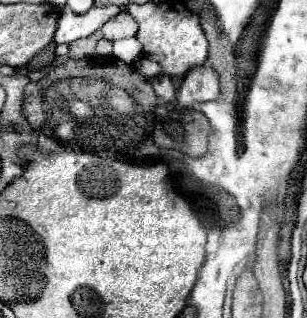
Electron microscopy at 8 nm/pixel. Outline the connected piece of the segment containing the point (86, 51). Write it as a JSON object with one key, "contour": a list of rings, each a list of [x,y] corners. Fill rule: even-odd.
{"contour":[[[97,31],[97,34],[89,36],[87,40],[77,40],[69,46],[69,56],[71,58],[91,58],[95,56],[95,48],[100,39],[102,39],[101,31]]]}

